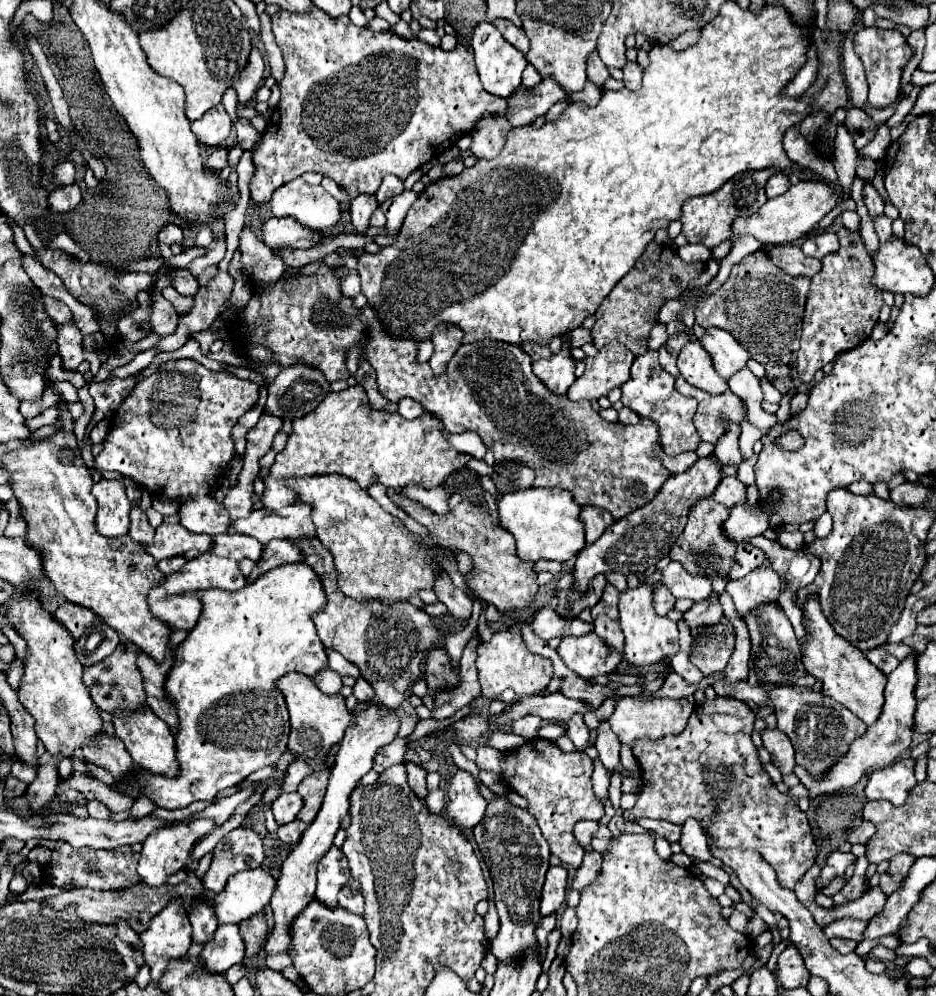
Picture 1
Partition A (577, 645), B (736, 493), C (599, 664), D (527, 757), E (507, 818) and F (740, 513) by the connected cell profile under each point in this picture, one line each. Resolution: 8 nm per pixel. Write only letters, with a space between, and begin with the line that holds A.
A C
B
D
E
F

